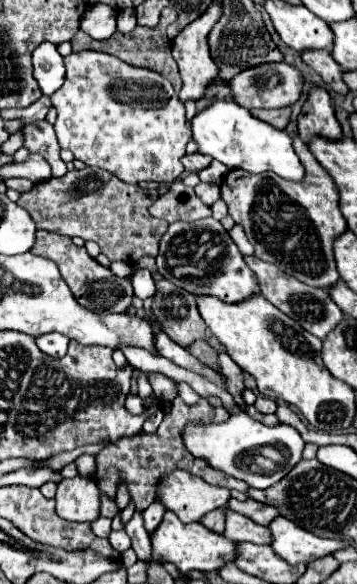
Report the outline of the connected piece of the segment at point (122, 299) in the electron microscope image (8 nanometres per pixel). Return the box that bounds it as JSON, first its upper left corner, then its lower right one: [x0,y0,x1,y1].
[31,230,133,314]

